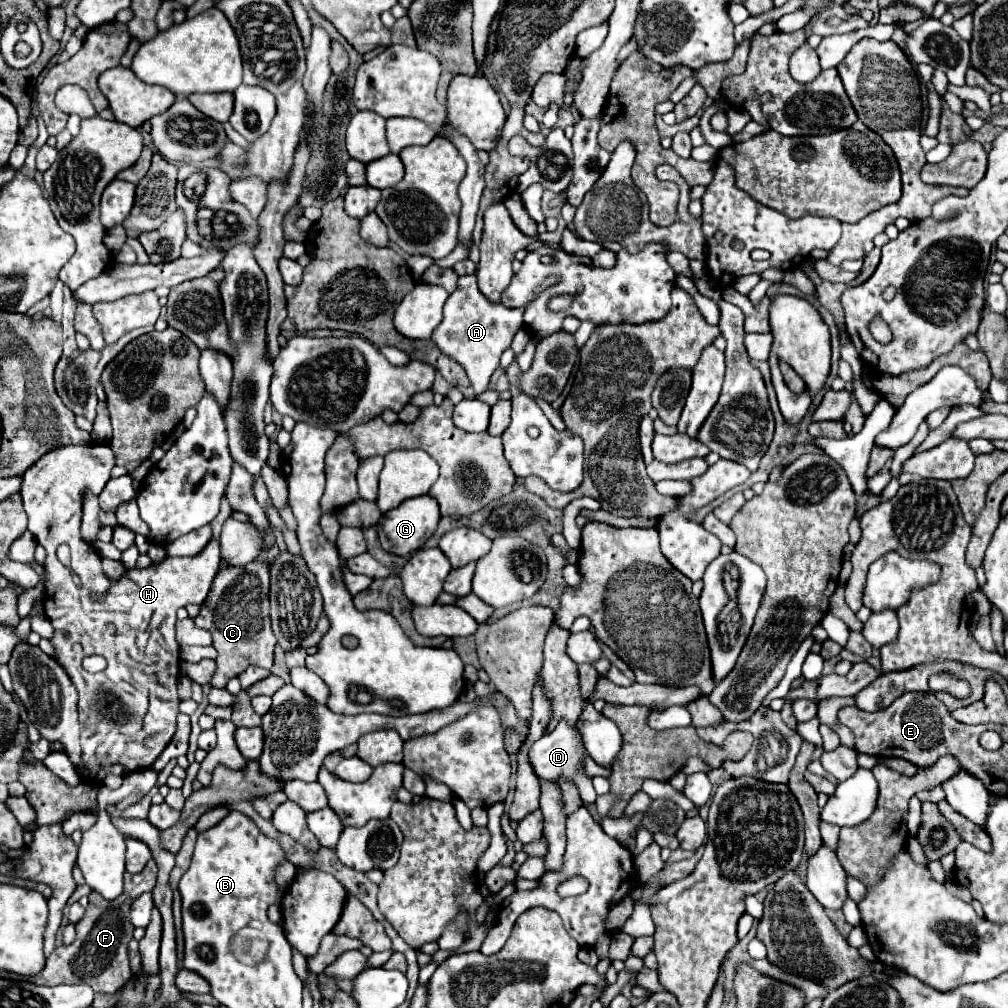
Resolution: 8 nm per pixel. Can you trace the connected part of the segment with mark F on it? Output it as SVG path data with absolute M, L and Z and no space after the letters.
M150 861L140 873L136 873L136 875L126 873L124 875L124 893L118 899L106 901L100 893L92 891L88 895L90 903L86 907L86 913L76 923L76 939L74 939L74 943L56 947L54 953L46 959L46 967L38 975L28 977L28 981L36 983L36 985L50 985L50 987L60 985L60 983L70 983L70 985L84 983L84 985L90 985L94 989L94 993L116 993L116 991L120 991L126 985L126 981L132 977L132 969L130 969L130 961L128 961L128 943L130 943L132 933L134 933L134 925L130 923L130 905L142 893L152 891L154 883L156 883L156 863Z

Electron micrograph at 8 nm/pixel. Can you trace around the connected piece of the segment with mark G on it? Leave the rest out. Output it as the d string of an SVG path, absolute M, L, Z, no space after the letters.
M412 497L398 505L398 509L390 509L390 513L382 515L378 523L378 529L384 531L384 535L380 535L382 549L394 555L414 553L432 537L438 521L440 509L434 497Z

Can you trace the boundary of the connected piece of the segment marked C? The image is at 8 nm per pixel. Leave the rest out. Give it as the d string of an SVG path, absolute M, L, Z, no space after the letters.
M258 559L250 561L250 565L244 565L242 569L238 569L236 565L220 565L210 593L202 603L198 617L194 619L196 627L212 633L212 647L218 651L218 669L214 673L212 687L224 687L228 679L238 677L250 665L258 665L264 669L270 669L274 665L276 641L270 629L268 587L268 567Z

